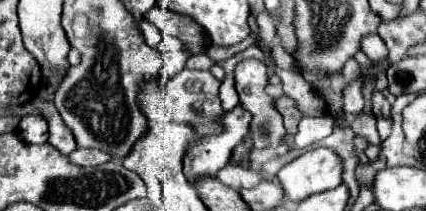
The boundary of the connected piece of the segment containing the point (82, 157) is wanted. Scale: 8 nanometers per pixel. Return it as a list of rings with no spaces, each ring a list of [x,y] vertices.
[[[77,148],[69,154],[71,162],[77,166],[99,166],[101,162],[109,162],[111,156],[103,150],[93,150],[93,148]]]

